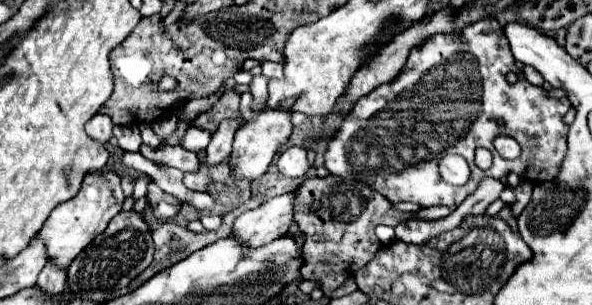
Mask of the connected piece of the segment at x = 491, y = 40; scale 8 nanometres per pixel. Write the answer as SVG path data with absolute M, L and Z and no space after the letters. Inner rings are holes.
M495 18L473 22L459 34L433 34L411 50L405 66L393 82L387 82L357 100L353 112L343 120L343 126L327 144L327 170L333 176L363 180L393 204L417 202L423 208L461 204L487 176L503 180L511 172L517 172L523 180L531 180L535 184L557 180L567 148L567 124L563 122L563 114L567 114L571 102L567 102L567 98L549 98L543 88L529 84L525 76L519 76L515 84L507 84L505 74L515 70L517 66L507 46L507 38L503 38L503 28ZM497 118L503 118L505 124L499 126ZM499 134L507 134L519 142L521 156L517 160L505 160L497 154L493 138ZM479 146L491 150L493 154L493 166L489 170L479 170L473 162L475 150ZM445 152L461 154L469 162L471 178L465 186L445 184L437 174L437 160Z

